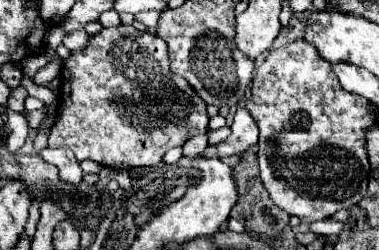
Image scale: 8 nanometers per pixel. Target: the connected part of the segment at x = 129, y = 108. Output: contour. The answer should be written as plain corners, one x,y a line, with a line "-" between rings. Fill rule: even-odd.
120,24
116,28
102,28
96,36
90,36
88,46
72,52
64,62
60,104
48,146
70,148
80,162
94,160
106,168
132,170
160,164
166,150
182,146
188,138
206,132
206,102
192,92
186,80
168,72
166,42
150,32
140,32
134,26

